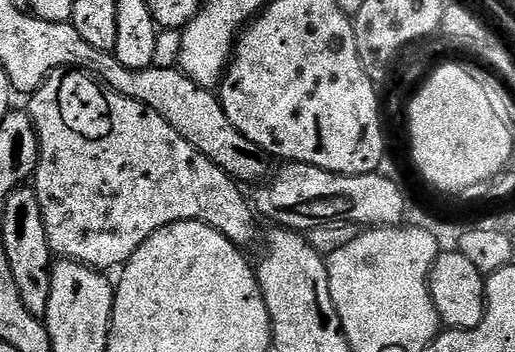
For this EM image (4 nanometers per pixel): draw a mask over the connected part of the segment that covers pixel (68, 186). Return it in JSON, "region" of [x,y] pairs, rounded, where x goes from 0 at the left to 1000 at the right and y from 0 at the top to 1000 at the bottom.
{"region":[[[150,196],[130,199],[122,213],[107,207],[95,216],[89,233],[56,273],[56,281],[54,324],[74,409],[74,446],[62,500],[62,540],[68,560],[74,563],[74,580],[85,616],[85,651],[93,662],[93,696],[107,727],[161,747],[165,759],[184,764],[223,759],[229,764],[249,744],[256,719],[264,719],[264,707],[272,707],[272,696],[280,696],[280,685],[289,668],[303,662],[303,651],[350,628],[388,628],[396,639],[419,651],[435,673],[443,673],[443,685],[450,685],[466,707],[478,707],[478,699],[491,685],[497,602],[487,568],[480,557],[478,565],[470,557],[472,534],[447,500],[437,497],[419,466],[384,438],[384,426],[373,412],[365,412],[365,401],[357,401],[350,389],[350,378],[342,378],[342,366],[334,366],[334,355],[326,355],[318,344],[318,332],[295,321],[285,304],[249,276],[208,259],[181,213]]]}

